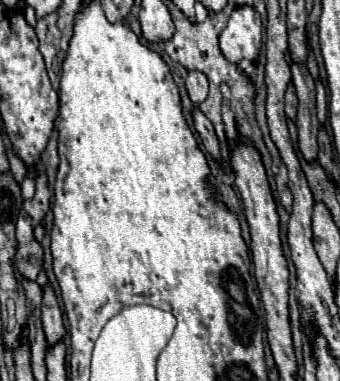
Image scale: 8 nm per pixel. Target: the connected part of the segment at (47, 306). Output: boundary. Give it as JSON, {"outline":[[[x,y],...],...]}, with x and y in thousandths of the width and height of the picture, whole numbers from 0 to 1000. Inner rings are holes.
{"outline":[[[147,748],[129,759],[129,790],[124,790],[124,853],[129,853],[141,916],[153,916],[165,900],[176,900],[176,895],[188,890],[194,864],[188,864],[188,843],[182,843],[182,816],[176,816],[176,806],[171,806],[165,774],[159,774],[159,764],[153,764]]]}

